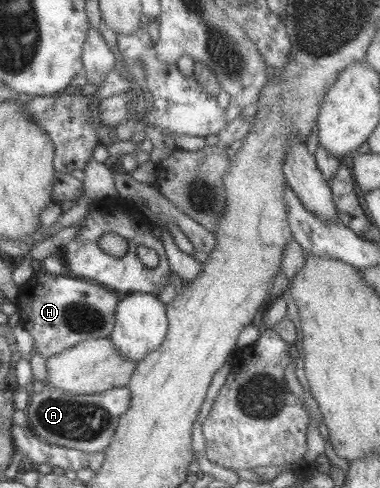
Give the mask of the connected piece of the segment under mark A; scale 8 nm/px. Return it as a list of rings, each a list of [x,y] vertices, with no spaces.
[[[44,383],[39,394],[34,394],[25,409],[26,426],[37,438],[51,445],[63,446],[85,454],[101,453],[107,449],[119,418],[130,404],[128,388],[110,388],[104,392],[77,395],[61,391]]]

